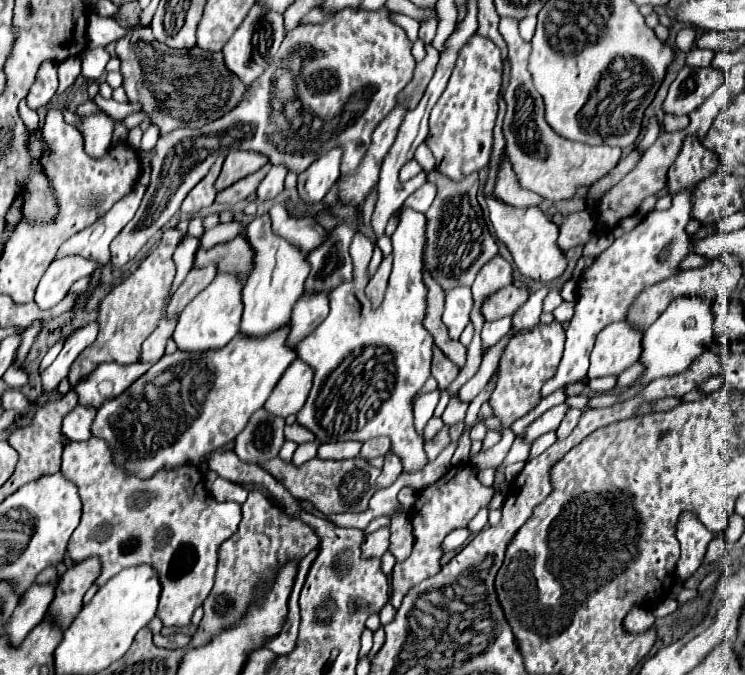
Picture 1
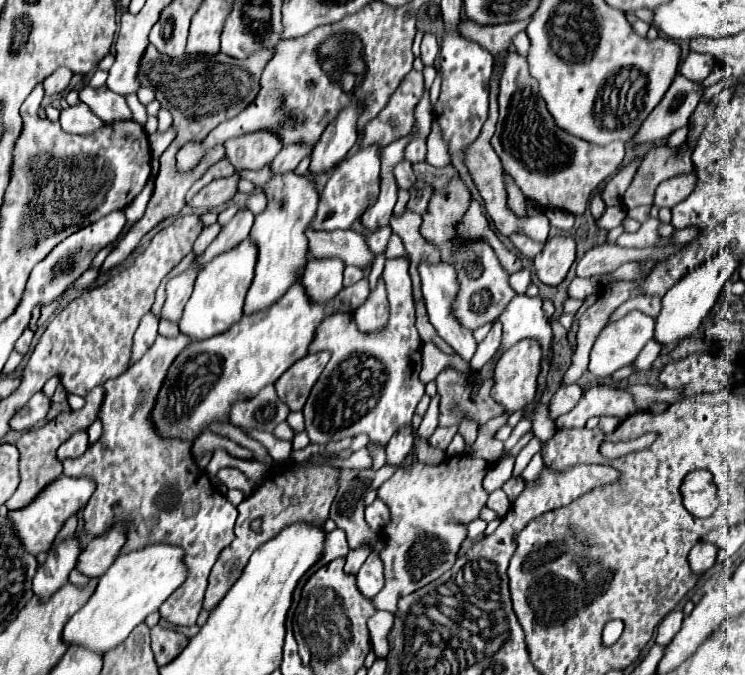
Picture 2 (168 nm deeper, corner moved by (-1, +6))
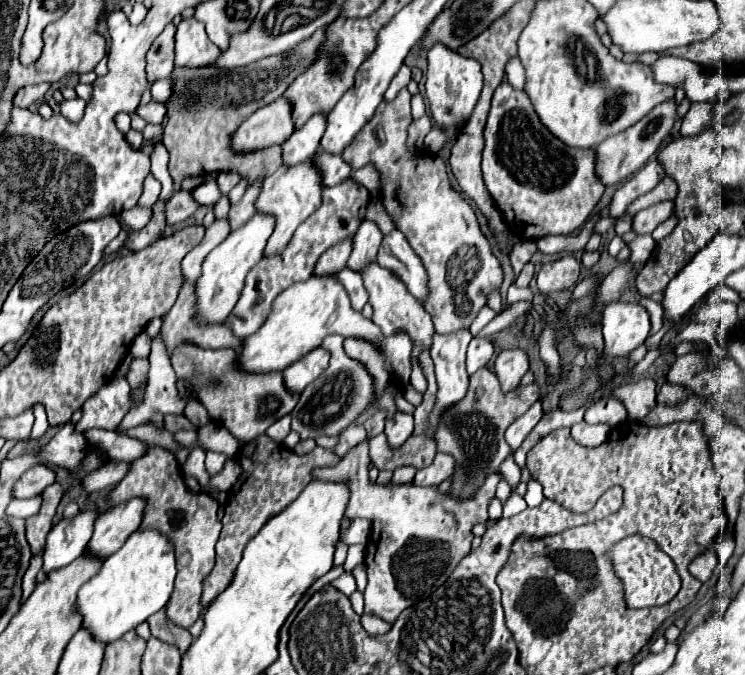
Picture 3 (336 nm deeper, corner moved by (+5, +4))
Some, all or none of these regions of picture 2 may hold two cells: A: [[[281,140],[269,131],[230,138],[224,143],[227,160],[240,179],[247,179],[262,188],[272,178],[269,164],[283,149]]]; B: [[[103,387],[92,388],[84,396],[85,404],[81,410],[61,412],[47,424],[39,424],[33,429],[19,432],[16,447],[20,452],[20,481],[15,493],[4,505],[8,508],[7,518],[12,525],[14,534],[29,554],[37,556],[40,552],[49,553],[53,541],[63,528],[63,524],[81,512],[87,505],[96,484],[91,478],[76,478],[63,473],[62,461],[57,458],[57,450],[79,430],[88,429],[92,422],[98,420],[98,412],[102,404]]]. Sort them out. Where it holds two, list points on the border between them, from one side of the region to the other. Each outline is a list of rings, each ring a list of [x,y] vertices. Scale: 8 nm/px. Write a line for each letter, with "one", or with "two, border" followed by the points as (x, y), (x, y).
A: two, border (268, 165), (258, 169), (241, 169), (236, 171)
B: two, border (64, 473), (52, 479), (30, 501), (21, 507), (8, 510)

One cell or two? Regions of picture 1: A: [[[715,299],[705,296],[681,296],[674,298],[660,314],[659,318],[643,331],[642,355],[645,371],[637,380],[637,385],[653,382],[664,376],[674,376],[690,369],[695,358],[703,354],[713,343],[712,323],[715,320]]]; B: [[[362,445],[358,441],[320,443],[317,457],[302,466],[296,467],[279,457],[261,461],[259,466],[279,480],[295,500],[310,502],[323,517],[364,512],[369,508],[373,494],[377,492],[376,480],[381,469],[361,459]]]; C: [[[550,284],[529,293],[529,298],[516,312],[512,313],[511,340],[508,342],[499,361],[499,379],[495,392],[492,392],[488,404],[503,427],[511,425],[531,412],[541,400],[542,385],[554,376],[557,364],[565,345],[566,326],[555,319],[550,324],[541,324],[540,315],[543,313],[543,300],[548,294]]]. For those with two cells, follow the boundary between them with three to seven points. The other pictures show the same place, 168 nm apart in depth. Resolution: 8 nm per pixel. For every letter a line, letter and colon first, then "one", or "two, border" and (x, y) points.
A: one
B: two, border (316, 457), (334, 460), (359, 457)
C: two, border (540, 324), (533, 330), (523, 331), (511, 337)

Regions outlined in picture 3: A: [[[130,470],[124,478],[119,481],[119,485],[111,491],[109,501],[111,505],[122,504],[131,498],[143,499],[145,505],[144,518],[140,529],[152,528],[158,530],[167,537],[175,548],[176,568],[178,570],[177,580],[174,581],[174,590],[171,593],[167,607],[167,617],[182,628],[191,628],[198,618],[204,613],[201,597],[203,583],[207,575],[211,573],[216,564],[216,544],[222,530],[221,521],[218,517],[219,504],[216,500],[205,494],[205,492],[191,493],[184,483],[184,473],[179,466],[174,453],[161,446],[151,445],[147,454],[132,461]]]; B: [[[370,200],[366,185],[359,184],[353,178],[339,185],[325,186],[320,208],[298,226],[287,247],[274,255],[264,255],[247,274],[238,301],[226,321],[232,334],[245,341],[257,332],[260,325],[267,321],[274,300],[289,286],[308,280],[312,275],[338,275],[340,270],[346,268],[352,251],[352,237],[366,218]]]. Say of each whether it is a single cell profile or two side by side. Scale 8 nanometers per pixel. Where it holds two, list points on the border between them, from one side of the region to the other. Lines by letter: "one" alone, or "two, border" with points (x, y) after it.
A: one
B: two, border (351, 238), (346, 237), (329, 247), (316, 261), (313, 269), (314, 274)

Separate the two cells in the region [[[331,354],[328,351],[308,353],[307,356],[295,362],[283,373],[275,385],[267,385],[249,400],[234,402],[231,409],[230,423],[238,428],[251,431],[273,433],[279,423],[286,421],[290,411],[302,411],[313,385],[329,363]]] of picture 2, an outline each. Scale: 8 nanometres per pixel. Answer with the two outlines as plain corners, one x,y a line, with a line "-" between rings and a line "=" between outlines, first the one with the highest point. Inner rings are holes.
328,351
308,353
275,381
277,396
289,411
302,411
313,385
330,358
=
267,385
253,398
234,402
231,409
230,423
235,427
246,430
273,433
273,429
279,423
286,421
289,412
289,408
277,396
274,385

